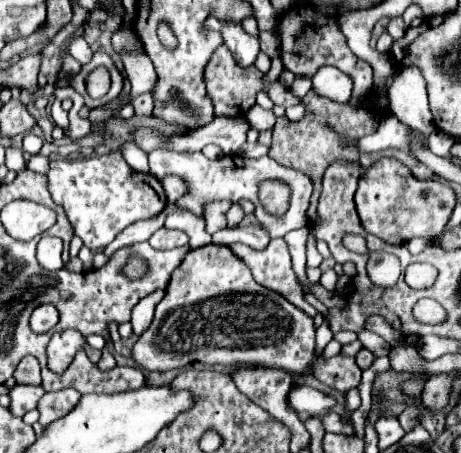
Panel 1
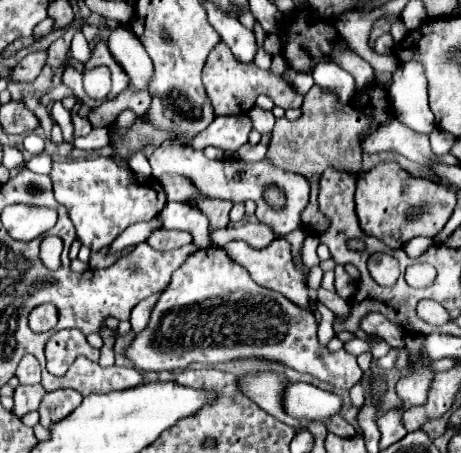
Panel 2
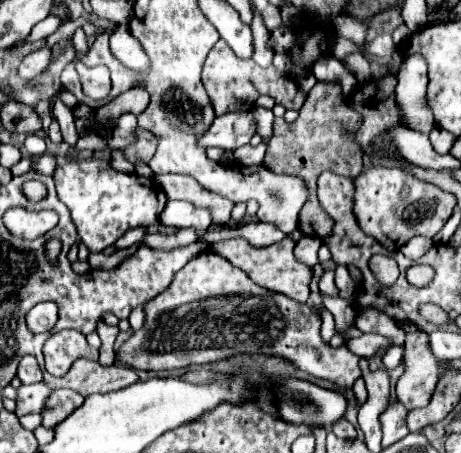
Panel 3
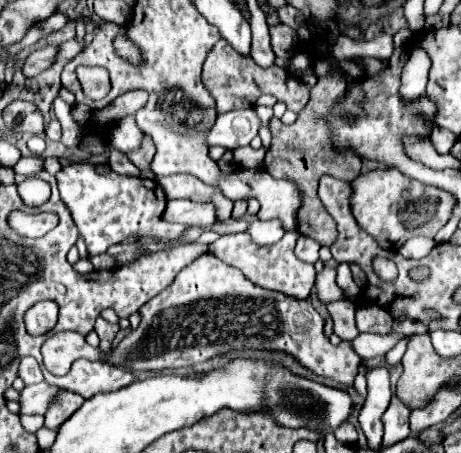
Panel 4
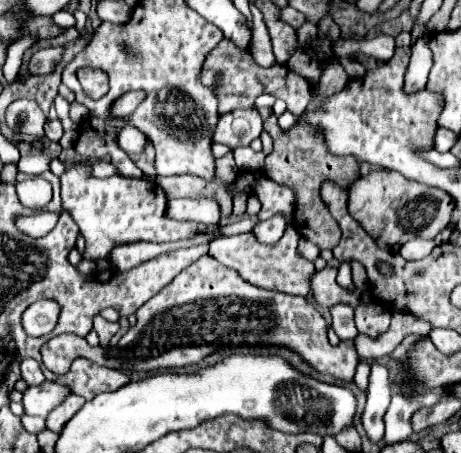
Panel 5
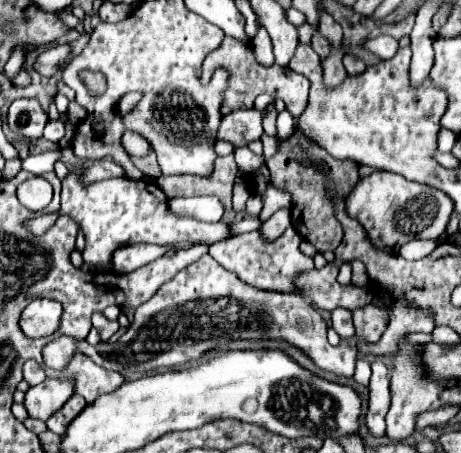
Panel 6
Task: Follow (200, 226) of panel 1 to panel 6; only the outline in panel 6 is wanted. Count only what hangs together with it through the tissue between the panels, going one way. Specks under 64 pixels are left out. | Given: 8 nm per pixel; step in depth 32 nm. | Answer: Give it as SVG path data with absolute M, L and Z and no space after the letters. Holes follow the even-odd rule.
M194 196L194 198L174 198L170 200L172 212L194 216L202 222L218 222L224 214L224 206L216 202L216 208L212 208L212 196Z

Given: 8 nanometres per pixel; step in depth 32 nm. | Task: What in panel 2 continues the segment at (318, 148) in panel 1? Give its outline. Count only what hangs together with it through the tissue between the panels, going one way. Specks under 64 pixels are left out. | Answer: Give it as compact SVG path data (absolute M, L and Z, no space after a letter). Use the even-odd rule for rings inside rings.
M312 86L310 92L304 96L302 116L296 122L290 122L286 118L276 120L266 158L270 162L284 162L288 172L296 172L296 174L304 176L306 180L310 180L310 184L312 184L310 202L302 216L302 220L304 220L302 228L308 234L316 234L316 232L320 232L320 228L328 228L328 220L324 220L324 214L318 208L318 178L320 178L320 174L326 168L330 168L334 162L336 162L338 170L346 170L346 172L350 172L350 164L346 164L346 162L352 162L352 172L360 172L362 170L360 138L362 134L368 132L368 128L370 128L370 121L362 112L354 110L348 104L342 104L336 94L332 94L320 86Z

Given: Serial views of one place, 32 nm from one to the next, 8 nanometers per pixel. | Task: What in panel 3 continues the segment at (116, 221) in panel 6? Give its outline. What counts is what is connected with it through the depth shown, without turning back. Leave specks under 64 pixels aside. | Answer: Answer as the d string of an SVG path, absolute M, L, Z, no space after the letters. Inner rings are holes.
M72 160L58 166L54 180L58 198L68 206L78 234L90 252L102 252L134 228L144 228L146 234L164 236L180 230L160 222L160 214L166 206L166 194L154 178L116 172L106 160Z

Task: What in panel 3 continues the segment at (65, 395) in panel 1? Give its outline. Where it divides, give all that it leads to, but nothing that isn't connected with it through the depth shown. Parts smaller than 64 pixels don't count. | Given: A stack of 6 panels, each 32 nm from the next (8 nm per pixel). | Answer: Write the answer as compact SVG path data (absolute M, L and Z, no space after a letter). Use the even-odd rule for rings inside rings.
M54 390L46 402L46 410L42 412L42 418L44 418L42 426L54 428L54 424L60 424L60 420L66 420L82 402L84 398L74 390Z

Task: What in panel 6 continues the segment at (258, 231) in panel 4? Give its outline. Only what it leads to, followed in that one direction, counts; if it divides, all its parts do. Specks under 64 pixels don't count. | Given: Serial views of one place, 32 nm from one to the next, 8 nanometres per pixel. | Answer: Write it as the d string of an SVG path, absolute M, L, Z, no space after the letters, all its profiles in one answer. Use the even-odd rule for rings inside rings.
M280 210L280 212L276 212L276 216L268 218L268 220L262 224L260 232L262 232L262 236L264 236L266 240L276 240L288 226L290 226L290 212Z

